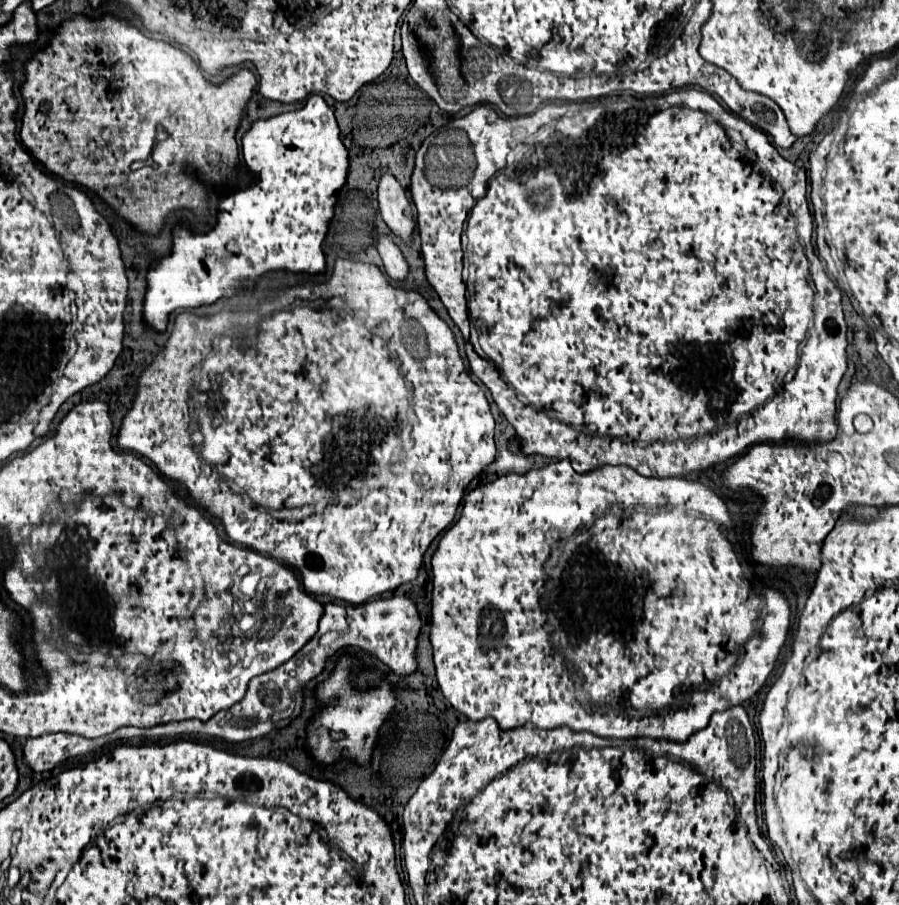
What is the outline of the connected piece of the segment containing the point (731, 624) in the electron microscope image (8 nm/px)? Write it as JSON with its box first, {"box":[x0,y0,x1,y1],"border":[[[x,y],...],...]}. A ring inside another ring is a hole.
{"box":[430,461,790,741],"border":[[[558,461],[542,469],[532,469],[526,475],[516,475],[516,473],[502,475],[496,481],[470,491],[464,497],[462,517],[458,519],[456,525],[452,525],[444,533],[432,557],[434,591],[432,591],[430,641],[434,647],[436,677],[438,677],[438,685],[444,697],[452,703],[456,711],[466,715],[468,719],[480,721],[486,717],[494,717],[502,729],[514,729],[526,723],[540,727],[540,729],[554,729],[560,725],[568,725],[574,731],[592,731],[600,737],[652,737],[652,739],[686,741],[692,733],[708,725],[714,711],[724,711],[732,705],[740,705],[748,701],[764,685],[770,671],[774,669],[776,657],[788,633],[790,611],[784,601],[784,595],[774,589],[760,589],[758,595],[766,599],[766,609],[764,609],[764,599],[758,597],[752,591],[752,585],[744,579],[742,567],[734,555],[734,549],[730,547],[730,541],[722,535],[718,525],[720,527],[730,525],[728,509],[726,509],[726,503],[718,495],[708,491],[707,485],[699,480],[691,481],[681,477],[648,479],[648,477],[638,475],[634,469],[626,465],[614,465],[614,467],[604,465],[602,469],[596,469],[594,473],[580,475],[580,473],[574,473],[570,461]],[[670,505],[684,507],[688,511],[696,511],[704,517],[698,517],[696,513],[682,513],[682,509],[670,509]],[[564,659],[570,659],[574,663],[574,679],[570,675],[570,665]],[[582,701],[590,703],[594,709],[586,709]],[[610,709],[622,709],[622,713],[610,711]]]}

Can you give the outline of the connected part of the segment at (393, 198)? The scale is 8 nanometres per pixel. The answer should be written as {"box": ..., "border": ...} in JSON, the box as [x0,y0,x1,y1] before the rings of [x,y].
{"box":[378,175,416,243],"border":[[[384,175],[380,179],[378,203],[380,203],[380,213],[384,223],[392,229],[394,235],[398,235],[404,243],[408,243],[416,229],[416,219],[408,203],[406,191],[392,175]]]}

